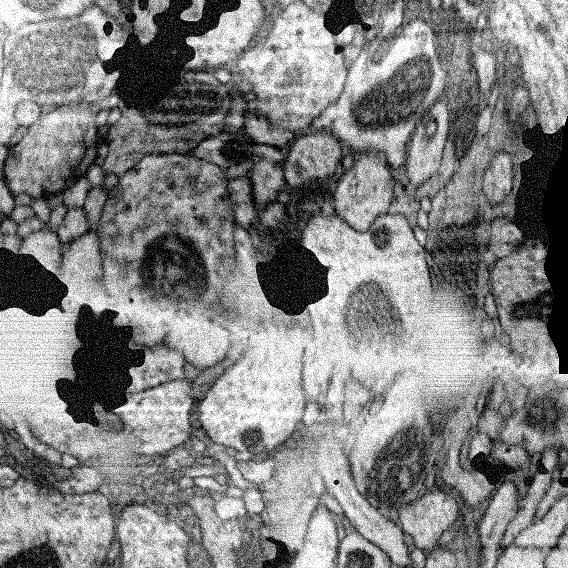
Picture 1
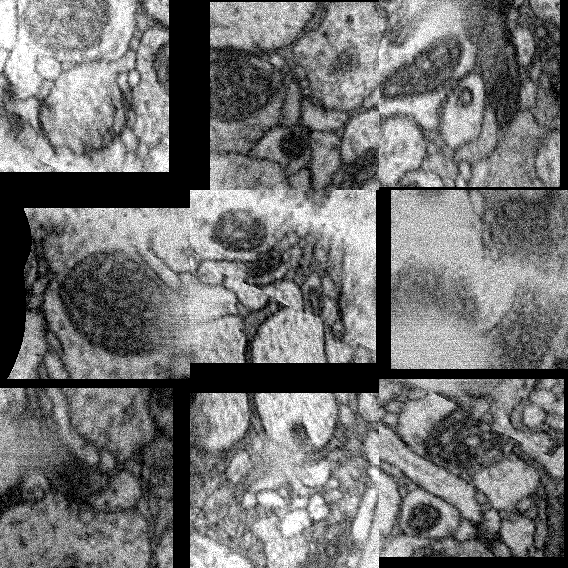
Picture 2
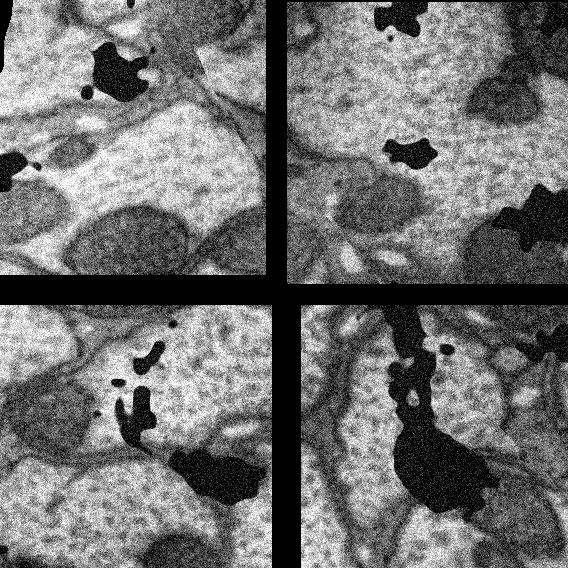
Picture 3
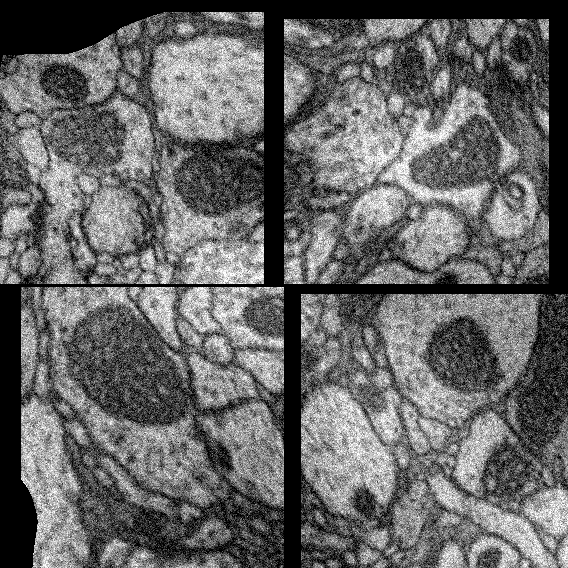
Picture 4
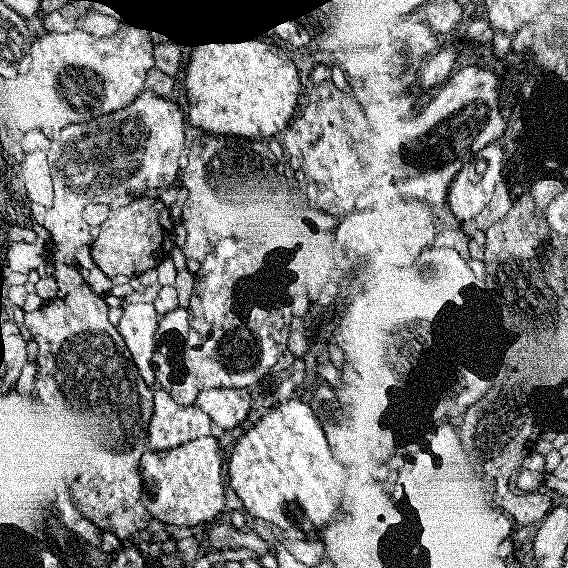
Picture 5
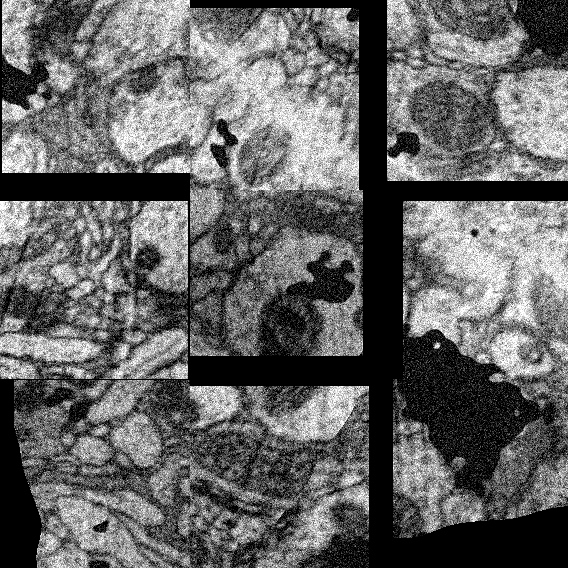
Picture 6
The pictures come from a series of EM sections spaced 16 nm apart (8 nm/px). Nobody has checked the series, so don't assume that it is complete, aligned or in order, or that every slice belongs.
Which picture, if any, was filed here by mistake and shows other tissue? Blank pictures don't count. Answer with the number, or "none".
3

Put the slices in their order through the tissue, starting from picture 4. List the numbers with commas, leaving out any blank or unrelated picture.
4, 5, 6, 1, 2

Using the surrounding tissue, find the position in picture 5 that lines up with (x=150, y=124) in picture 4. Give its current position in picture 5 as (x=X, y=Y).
(x=181, y=122)

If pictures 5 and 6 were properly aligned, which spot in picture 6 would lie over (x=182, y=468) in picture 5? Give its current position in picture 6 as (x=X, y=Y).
(x=169, y=107)

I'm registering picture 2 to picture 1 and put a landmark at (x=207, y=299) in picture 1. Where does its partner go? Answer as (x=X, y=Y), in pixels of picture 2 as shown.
(x=259, y=250)

